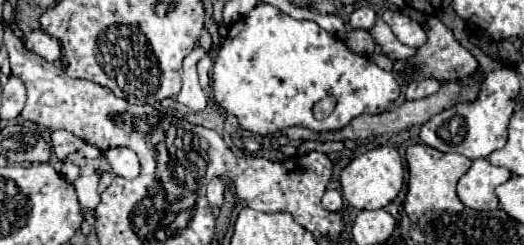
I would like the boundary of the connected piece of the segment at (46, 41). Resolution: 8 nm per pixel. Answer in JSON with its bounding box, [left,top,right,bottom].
[25,31,61,61]

